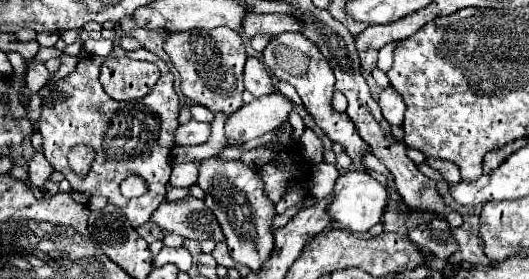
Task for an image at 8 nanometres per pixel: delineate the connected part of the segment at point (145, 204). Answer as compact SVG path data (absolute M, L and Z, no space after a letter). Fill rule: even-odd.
M85 55L73 73L55 83L49 83L49 95L41 103L41 117L37 127L43 137L43 153L53 169L61 171L75 191L107 197L109 203L121 207L131 227L137 229L151 219L153 211L161 205L167 193L165 185L171 175L171 151L177 145L175 131L179 127L179 97L173 89L173 75L167 63L157 59L161 77L151 93L147 93L147 97L141 97L139 101L111 99L99 83L99 69L105 59L107 57ZM55 95L61 95L61 99L55 101ZM75 145L87 145L95 151L87 175L77 177L69 167L67 155ZM129 175L141 175L147 179L149 191L143 197L125 199L121 195L119 185Z

